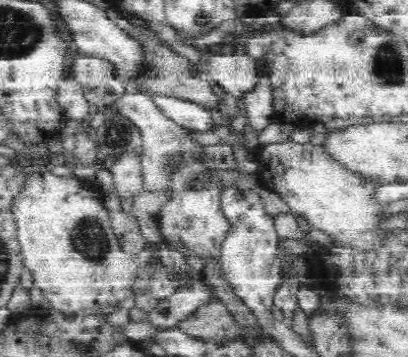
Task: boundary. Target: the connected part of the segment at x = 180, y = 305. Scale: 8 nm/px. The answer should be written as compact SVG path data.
M200 282L191 286L180 285L148 311L148 319L158 329L174 328L204 305L211 298L210 293L208 287Z

